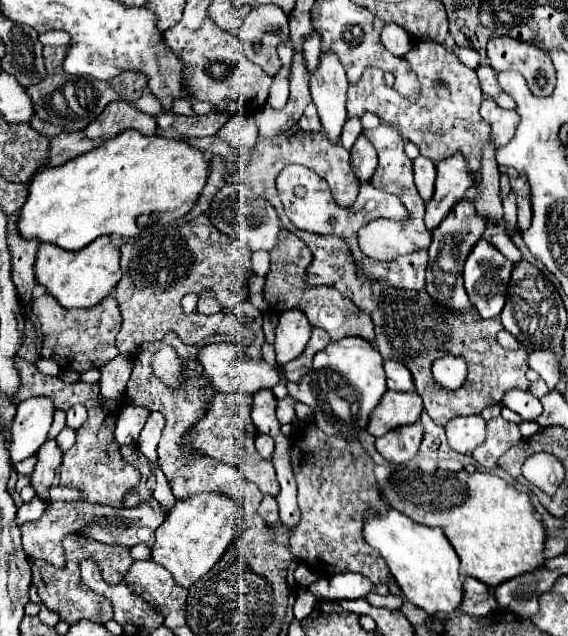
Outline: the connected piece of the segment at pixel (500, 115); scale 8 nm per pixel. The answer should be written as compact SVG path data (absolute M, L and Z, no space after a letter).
M484 100L480 106L480 116L492 126L492 142L494 148L502 148L508 144L518 128L518 114L516 110L504 110L496 106L494 100Z

